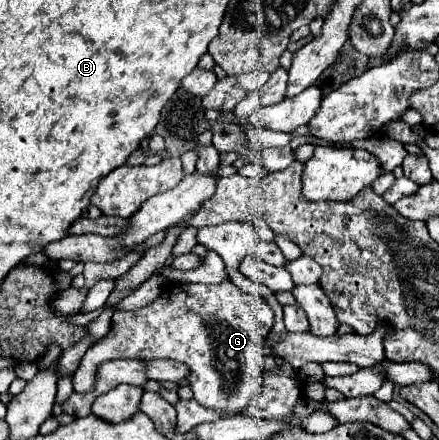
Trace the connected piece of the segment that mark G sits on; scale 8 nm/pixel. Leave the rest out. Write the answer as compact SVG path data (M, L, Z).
M229 278L219 284L187 284L187 282L169 282L163 288L161 296L149 302L139 310L117 310L113 314L111 330L105 338L97 340L83 356L83 362L73 374L75 392L89 392L95 380L95 368L113 358L173 358L185 362L189 366L189 386L197 398L207 408L225 410L229 414L241 412L251 398L255 398L261 390L261 376L265 372L263 364L263 346L269 330L273 328L275 312L267 304L267 300L259 296L251 296L239 290Z

